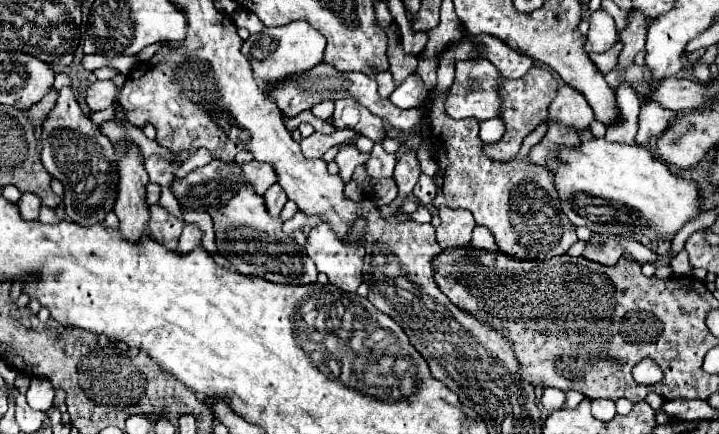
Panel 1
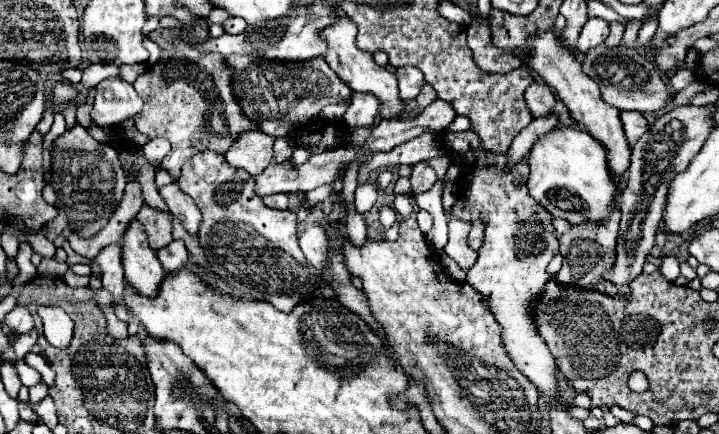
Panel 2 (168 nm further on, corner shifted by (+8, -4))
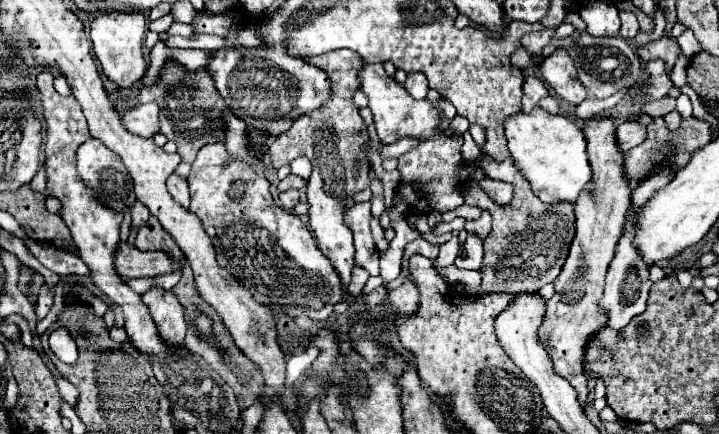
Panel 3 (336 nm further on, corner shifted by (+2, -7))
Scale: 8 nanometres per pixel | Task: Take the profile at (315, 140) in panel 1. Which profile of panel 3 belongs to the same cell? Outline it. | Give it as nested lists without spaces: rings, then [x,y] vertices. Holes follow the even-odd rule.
[[[305,157],[295,159],[295,161],[291,163],[291,173],[299,175],[299,177],[303,177],[303,179],[309,179],[309,175],[311,175],[311,161],[305,159]]]

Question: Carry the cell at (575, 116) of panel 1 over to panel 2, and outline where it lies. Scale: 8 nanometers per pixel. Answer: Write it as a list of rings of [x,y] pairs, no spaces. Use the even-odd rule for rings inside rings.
[[[537,82],[527,88],[525,100],[527,100],[527,106],[529,106],[529,110],[535,118],[551,116],[553,114],[553,104],[557,102],[553,90],[547,84],[537,84]]]

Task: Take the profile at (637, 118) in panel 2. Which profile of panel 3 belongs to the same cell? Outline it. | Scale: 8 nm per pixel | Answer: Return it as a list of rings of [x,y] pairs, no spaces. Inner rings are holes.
[[[623,121],[615,131],[615,139],[621,151],[629,151],[645,141],[645,127],[637,121]]]

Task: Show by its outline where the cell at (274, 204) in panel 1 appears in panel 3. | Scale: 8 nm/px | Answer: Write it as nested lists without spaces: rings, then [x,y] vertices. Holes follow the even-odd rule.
[[[291,189],[291,191],[285,191],[285,193],[279,193],[279,205],[287,211],[293,211],[293,207],[299,203],[299,191],[297,189]]]

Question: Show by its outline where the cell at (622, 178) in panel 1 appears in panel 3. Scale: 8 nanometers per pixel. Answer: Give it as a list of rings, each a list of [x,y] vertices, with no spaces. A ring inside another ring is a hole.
[[[535,107],[535,111],[529,113],[519,111],[507,117],[505,137],[509,141],[507,149],[517,171],[521,171],[525,179],[529,179],[533,193],[543,203],[577,201],[579,191],[591,179],[591,167],[585,151],[585,135],[571,119],[563,115],[551,115],[541,107]]]

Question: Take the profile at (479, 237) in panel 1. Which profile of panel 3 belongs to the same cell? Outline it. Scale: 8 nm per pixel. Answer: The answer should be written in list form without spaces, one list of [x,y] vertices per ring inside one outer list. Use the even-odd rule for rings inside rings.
[[[469,235],[467,237],[467,243],[465,243],[465,251],[459,253],[455,265],[459,269],[479,271],[481,269],[481,261],[483,261],[483,241],[479,241],[477,237]]]

